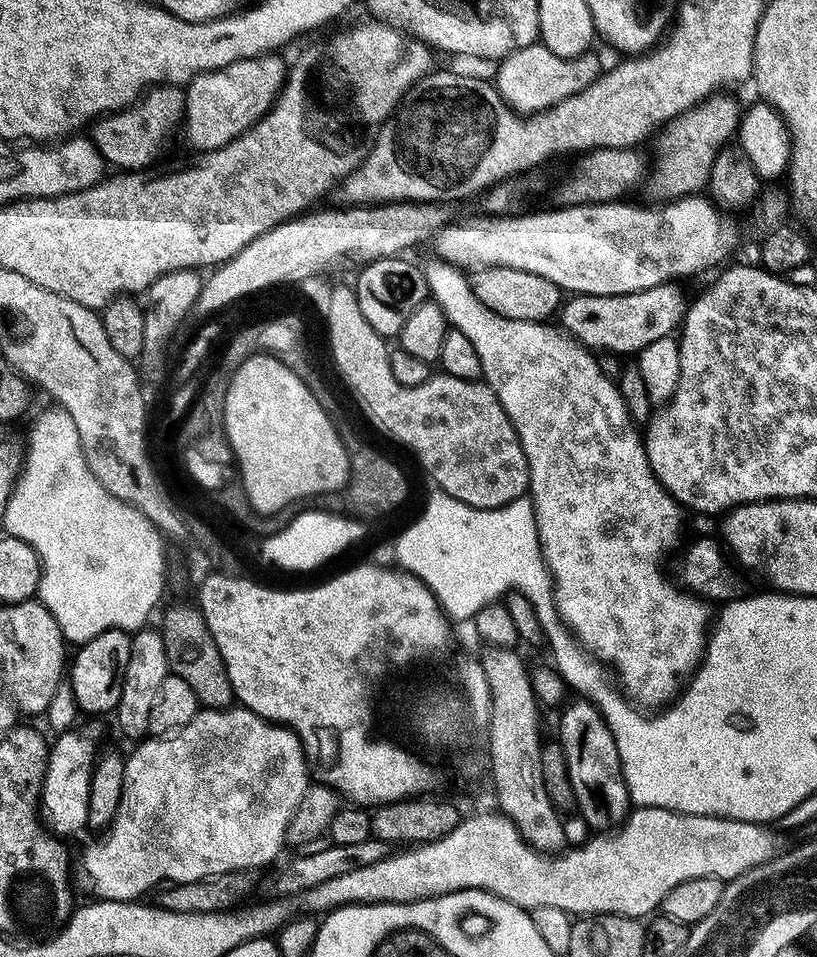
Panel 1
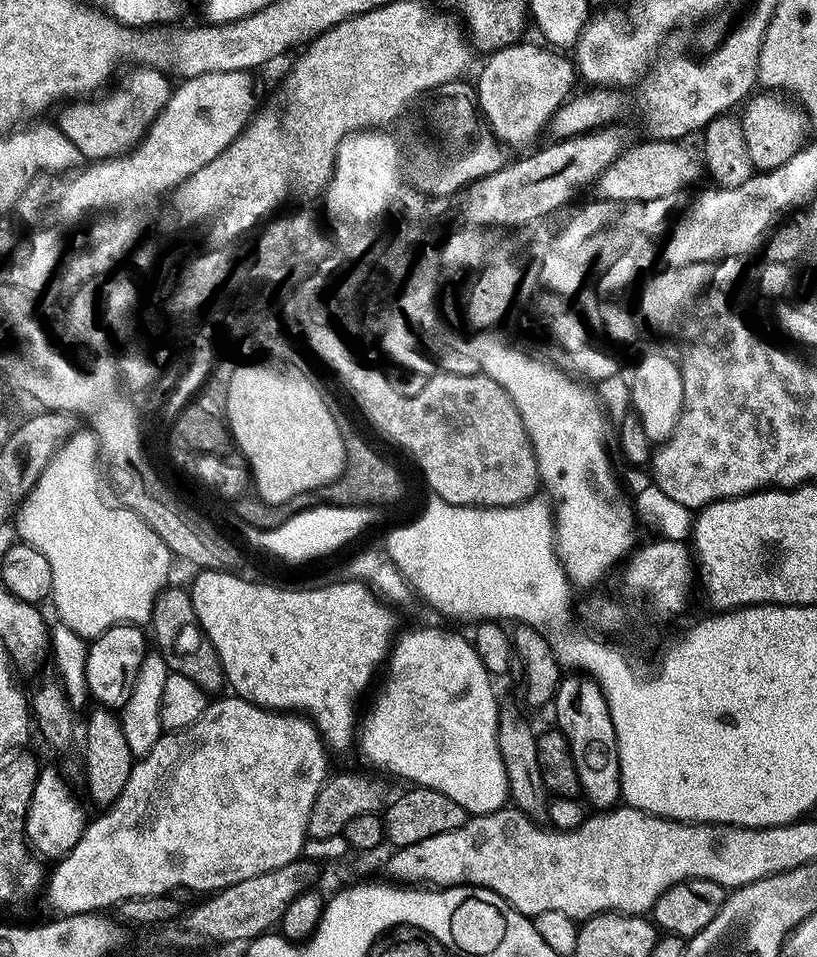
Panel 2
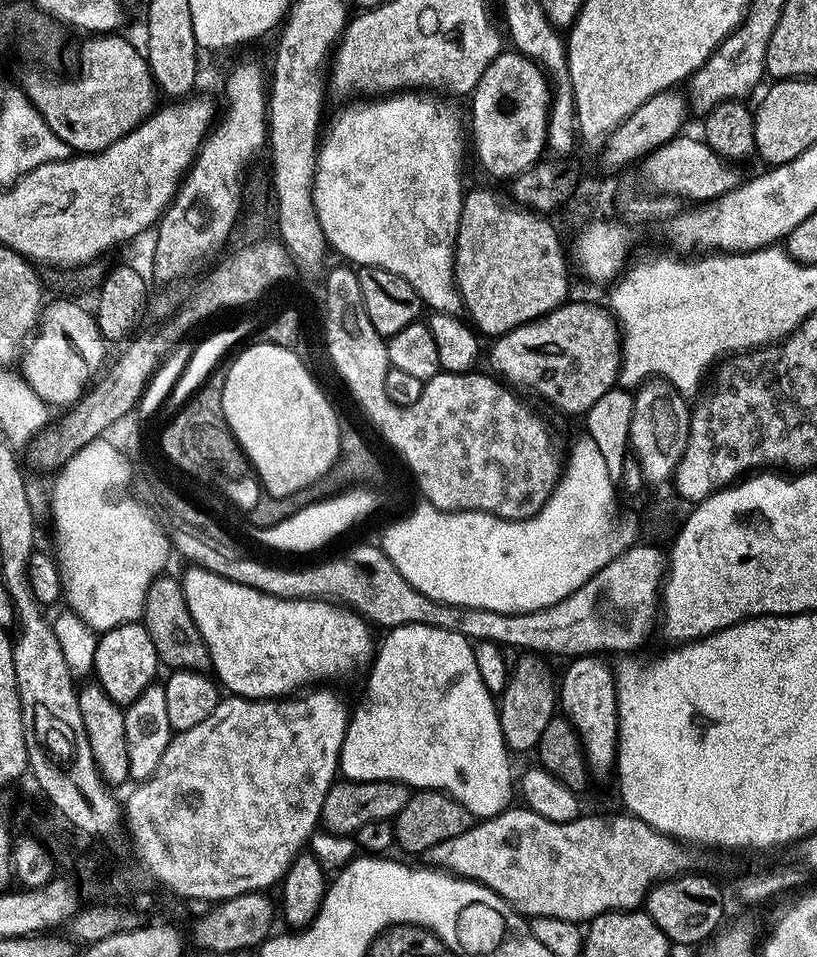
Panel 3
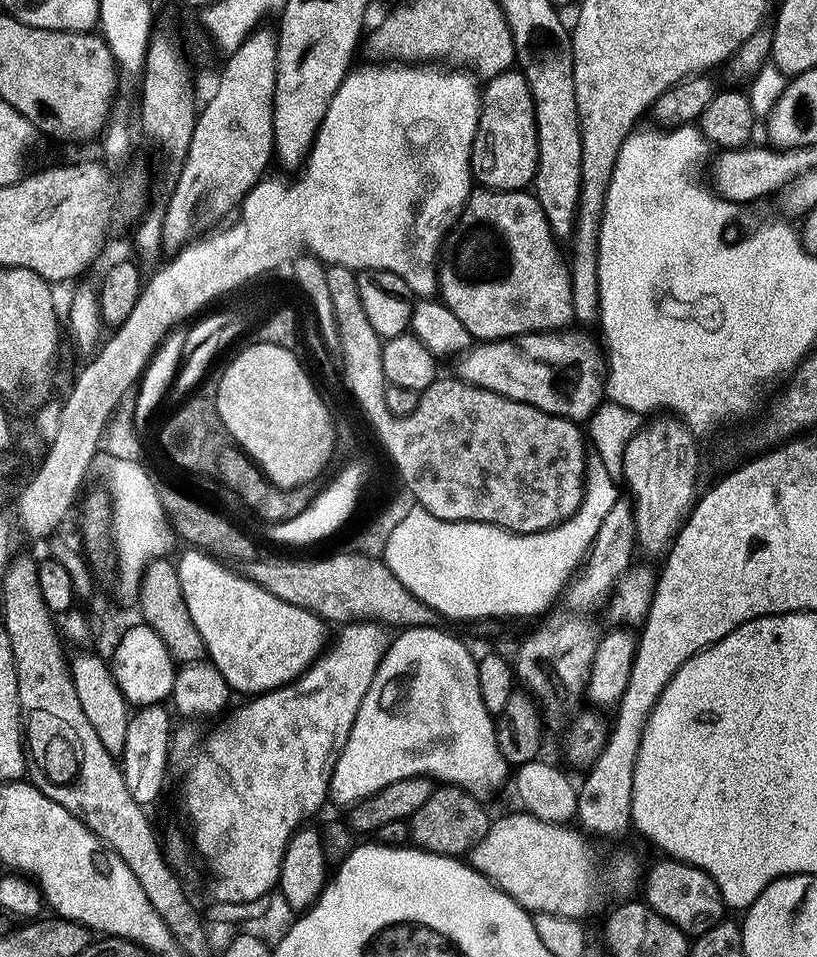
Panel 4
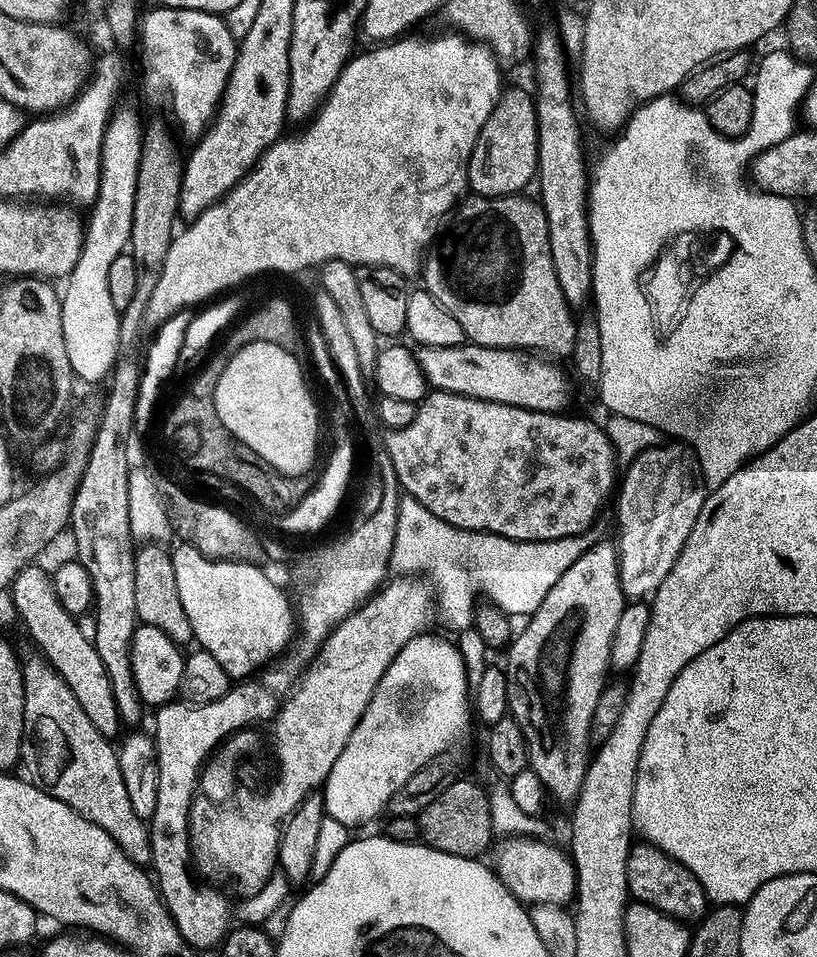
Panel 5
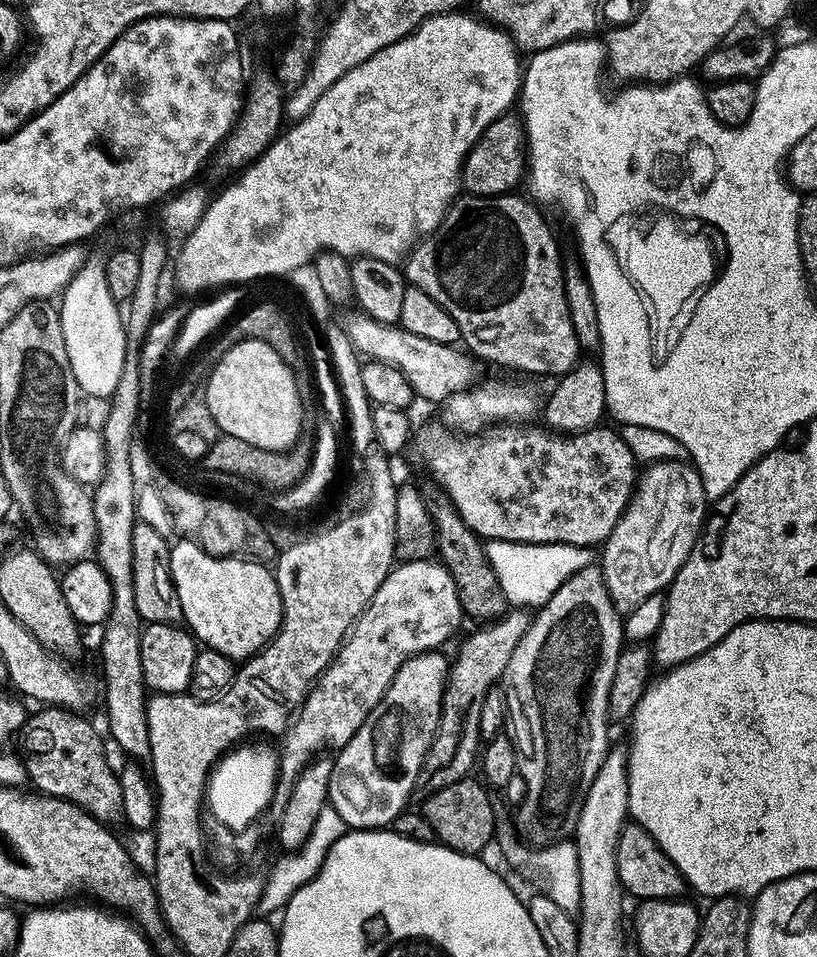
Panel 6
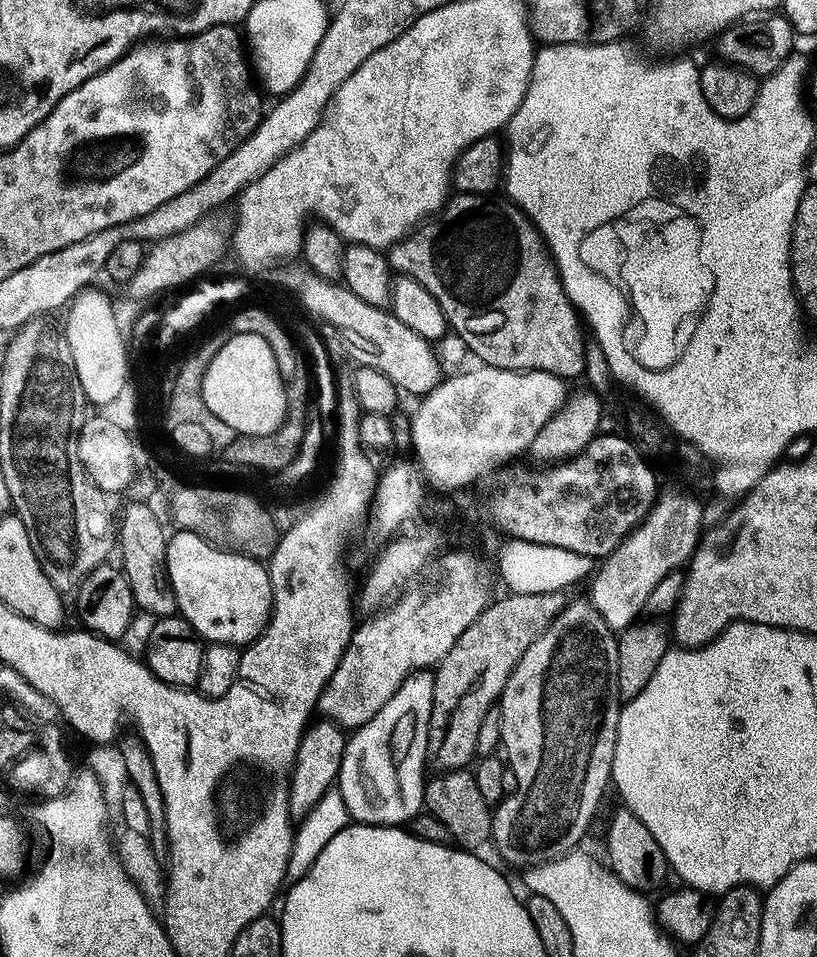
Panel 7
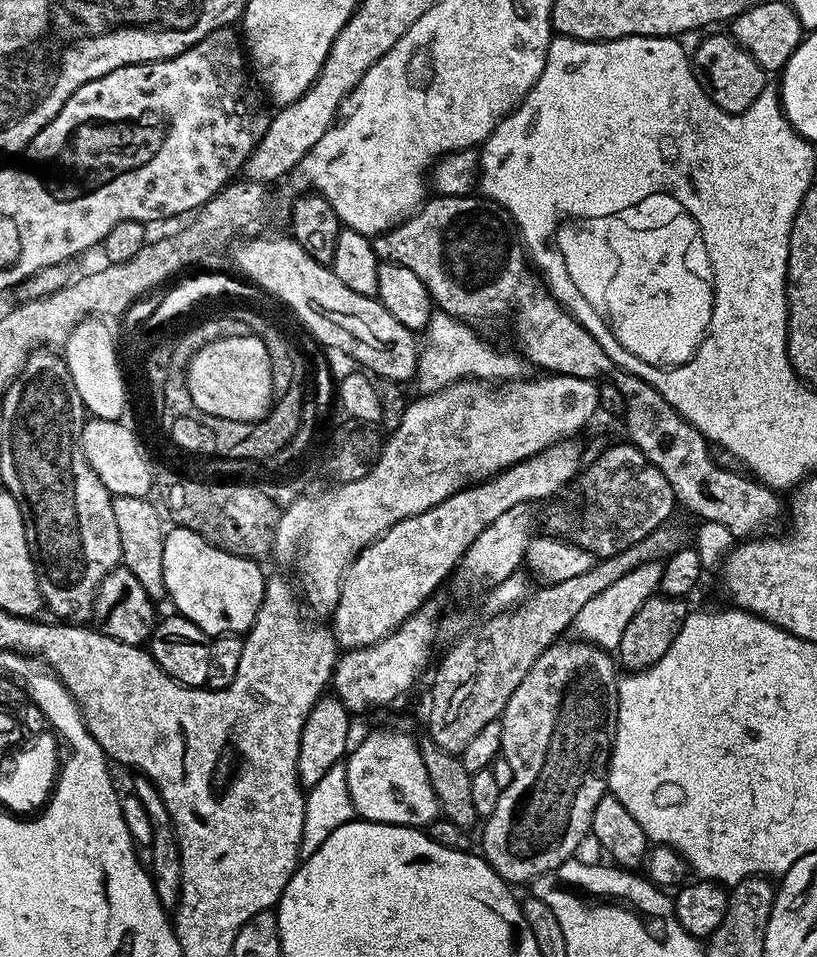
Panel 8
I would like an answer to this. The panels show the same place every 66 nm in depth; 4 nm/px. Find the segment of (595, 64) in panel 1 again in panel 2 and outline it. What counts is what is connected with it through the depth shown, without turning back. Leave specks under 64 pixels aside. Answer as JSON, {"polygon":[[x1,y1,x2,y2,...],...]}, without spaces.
{"polygon":[[519,42,493,52,484,61,484,69,480,72,480,77,474,80,476,99,479,103,479,110,492,136,497,141,505,144,524,144,531,136,539,134,540,130,549,125,552,115,560,108,565,100,573,95,572,83,577,83,578,73,573,61,568,60,567,55,553,50,551,47,543,46,539,48,536,44,526,44]]}

